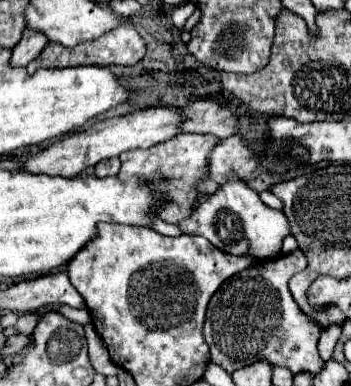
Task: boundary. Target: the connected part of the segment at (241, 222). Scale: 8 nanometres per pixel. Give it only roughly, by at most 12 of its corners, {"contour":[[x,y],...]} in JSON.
{"contour":[[235,175],[179,223],[231,255],[271,259],[287,217]]}

